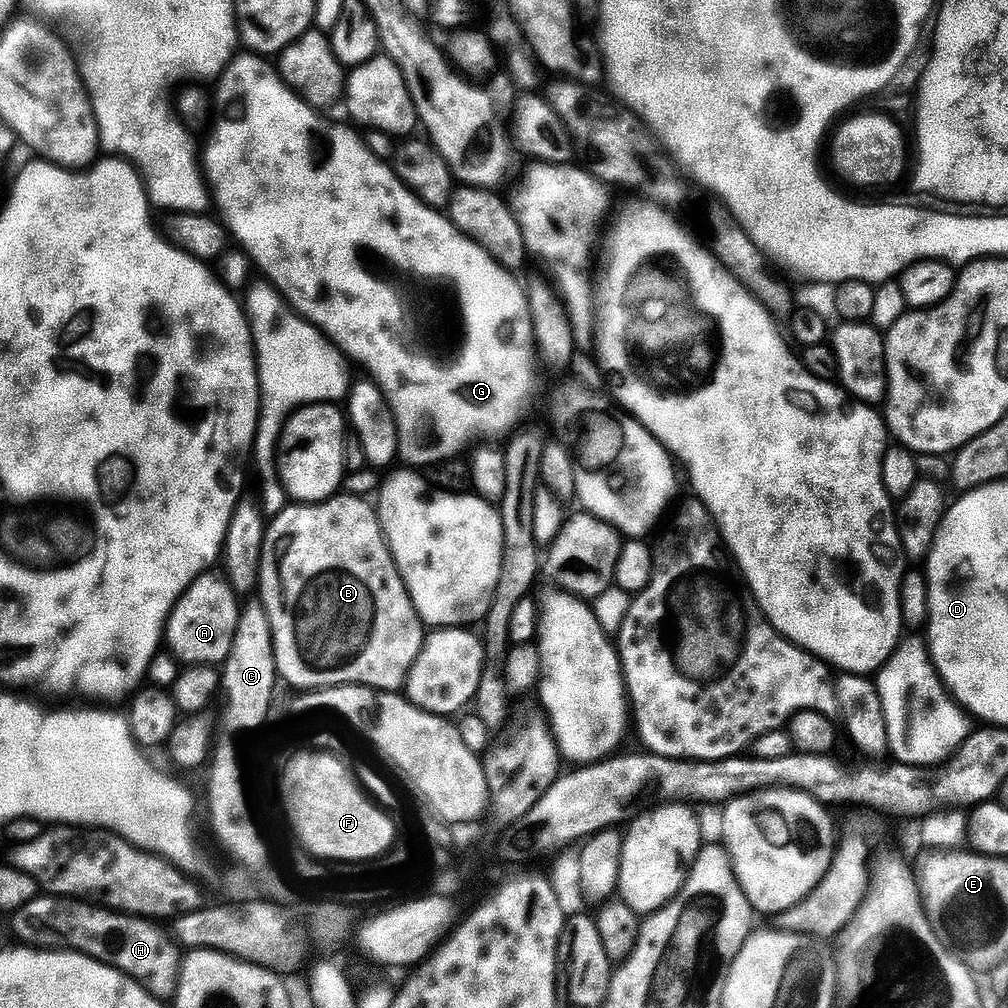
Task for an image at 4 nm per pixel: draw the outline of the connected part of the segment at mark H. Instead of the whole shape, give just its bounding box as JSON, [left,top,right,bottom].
[11,894,182,1002]

